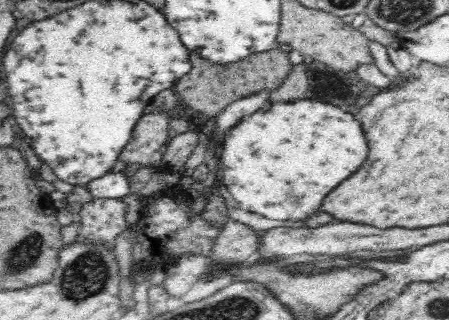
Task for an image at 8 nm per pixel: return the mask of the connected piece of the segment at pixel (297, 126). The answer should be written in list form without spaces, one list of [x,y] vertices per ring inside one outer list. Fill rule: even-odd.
[[[279,103],[245,117],[223,143],[225,187],[239,209],[271,221],[303,221],[319,213],[325,197],[367,159],[367,141],[353,115],[317,103]]]

